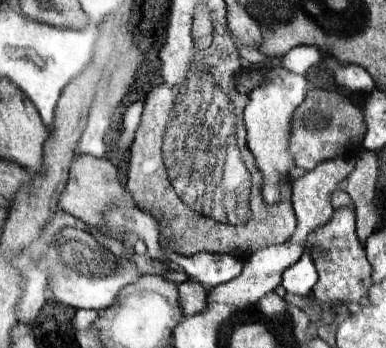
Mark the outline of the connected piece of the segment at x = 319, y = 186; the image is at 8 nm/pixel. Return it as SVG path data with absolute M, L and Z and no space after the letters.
M336 157L336 159L330 159L330 161L322 161L318 167L314 167L312 171L306 171L306 175L302 175L300 179L296 179L292 183L292 189L294 189L292 205L294 205L294 213L296 213L296 219L298 219L296 233L292 235L294 243L306 243L306 237L310 235L312 229L330 221L330 215L334 213L334 207L330 203L330 195L354 171L354 165L356 165L354 157L350 157L350 159Z

